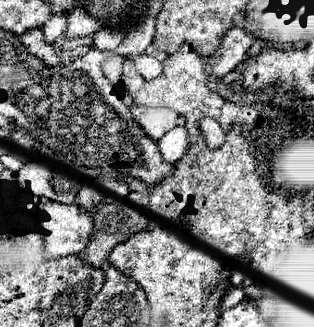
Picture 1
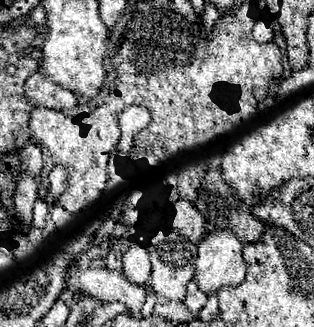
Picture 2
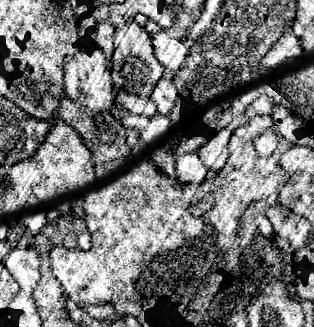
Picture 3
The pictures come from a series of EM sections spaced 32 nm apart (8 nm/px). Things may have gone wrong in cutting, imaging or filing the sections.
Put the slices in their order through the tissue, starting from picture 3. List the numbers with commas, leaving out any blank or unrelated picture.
3, 1, 2

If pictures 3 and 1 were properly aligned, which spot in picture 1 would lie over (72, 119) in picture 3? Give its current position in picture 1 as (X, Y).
(104, 248)

